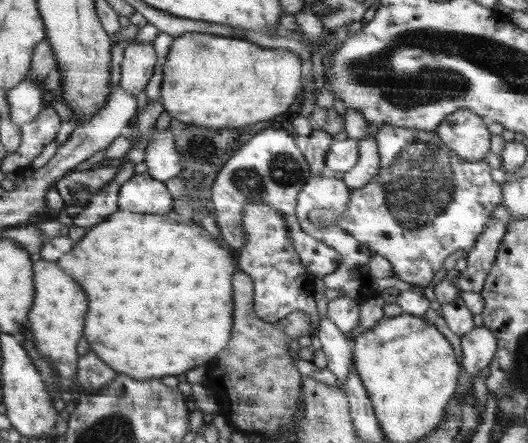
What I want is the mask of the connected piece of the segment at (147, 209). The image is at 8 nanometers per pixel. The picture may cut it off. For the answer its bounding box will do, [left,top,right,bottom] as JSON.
[118,172,171,213]

